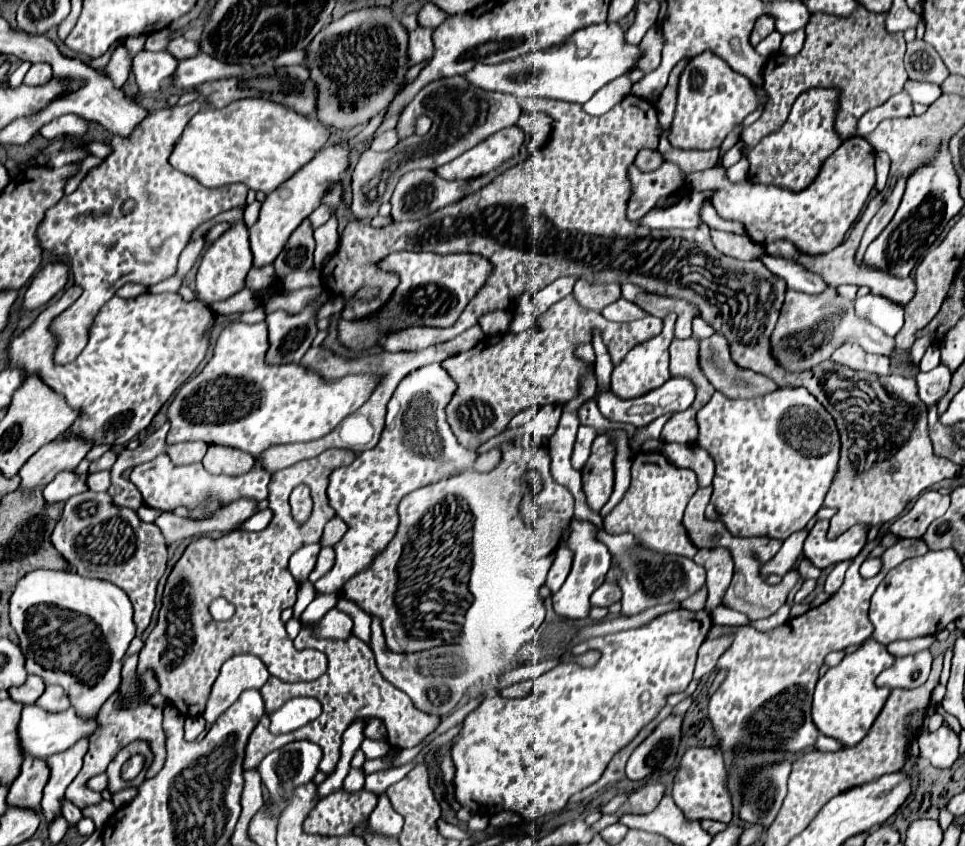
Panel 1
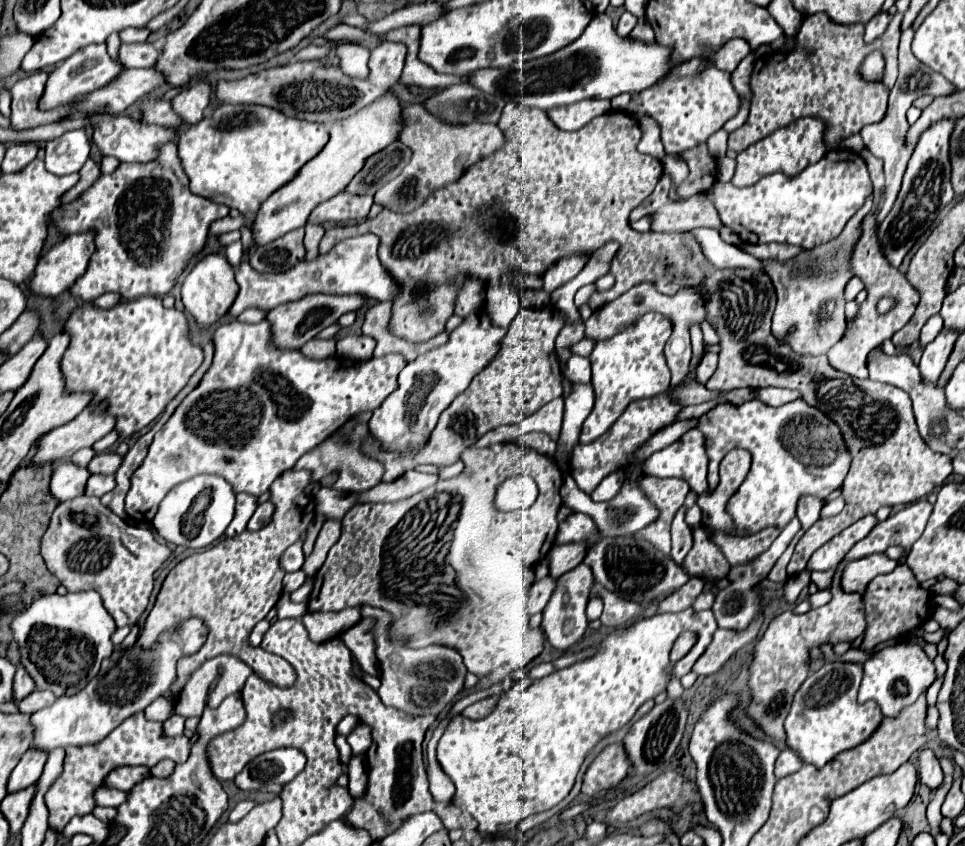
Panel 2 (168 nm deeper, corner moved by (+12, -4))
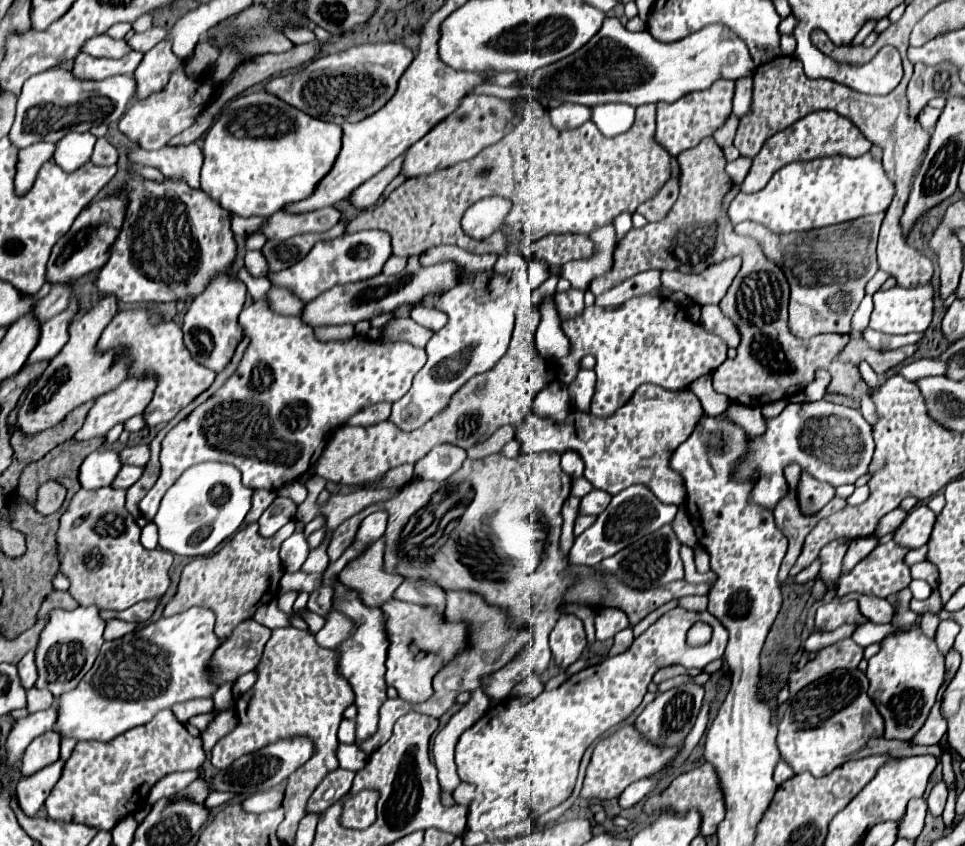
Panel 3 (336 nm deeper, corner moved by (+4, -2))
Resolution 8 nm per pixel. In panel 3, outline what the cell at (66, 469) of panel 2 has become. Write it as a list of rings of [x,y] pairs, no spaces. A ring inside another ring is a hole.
[[[96,450],[86,456],[80,466],[80,484],[86,490],[96,490],[102,486],[110,486],[110,482],[120,472],[122,462],[116,450]]]

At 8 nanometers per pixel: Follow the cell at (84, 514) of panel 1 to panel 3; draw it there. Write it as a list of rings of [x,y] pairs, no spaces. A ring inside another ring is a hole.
[[[116,488],[80,490],[74,494],[68,510],[60,518],[58,558],[60,558],[60,570],[70,578],[68,592],[80,606],[98,606],[116,612],[122,612],[134,606],[136,602],[162,596],[168,590],[170,584],[168,570],[174,560],[174,556],[166,550],[142,548],[140,526],[124,506],[124,490],[116,490]]]

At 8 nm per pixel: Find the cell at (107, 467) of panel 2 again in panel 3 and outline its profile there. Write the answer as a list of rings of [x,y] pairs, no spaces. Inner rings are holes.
[[[138,444],[138,446],[130,446],[130,448],[124,448],[120,452],[120,460],[124,464],[134,464],[134,466],[140,466],[144,468],[146,462],[150,458],[150,448],[146,444]]]

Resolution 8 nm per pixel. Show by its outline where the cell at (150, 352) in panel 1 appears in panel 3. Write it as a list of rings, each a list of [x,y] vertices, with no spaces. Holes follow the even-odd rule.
[[[142,306],[132,308],[132,310],[122,310],[116,314],[116,318],[106,326],[106,330],[100,336],[98,350],[108,350],[108,348],[118,348],[120,346],[130,350],[130,372],[128,376],[140,376],[140,374],[156,374],[158,386],[154,392],[152,402],[144,410],[144,420],[148,426],[158,426],[170,422],[182,408],[186,408],[196,396],[200,396],[204,390],[208,390],[216,378],[212,370],[200,366],[198,362],[192,360],[190,352],[186,350],[182,342],[182,330],[174,320],[164,318],[160,326],[152,326],[152,320],[148,316],[148,310]]]

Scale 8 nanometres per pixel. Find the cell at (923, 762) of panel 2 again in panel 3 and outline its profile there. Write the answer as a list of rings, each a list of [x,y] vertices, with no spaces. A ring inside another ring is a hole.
[[[938,782],[930,796],[928,796],[928,806],[930,806],[930,814],[932,816],[942,816],[944,812],[944,804],[946,804],[946,796],[948,796],[948,790],[946,790],[946,784],[944,782]]]

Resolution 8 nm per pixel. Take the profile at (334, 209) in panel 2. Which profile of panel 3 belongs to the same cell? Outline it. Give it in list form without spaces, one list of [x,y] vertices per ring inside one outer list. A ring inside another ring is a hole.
[[[404,154],[398,156],[396,160],[392,160],[382,172],[378,172],[374,178],[366,180],[362,186],[358,186],[354,192],[352,192],[352,204],[358,206],[358,208],[368,208],[372,206],[380,194],[384,192],[384,188],[400,174],[402,170],[402,164],[404,164]]]

